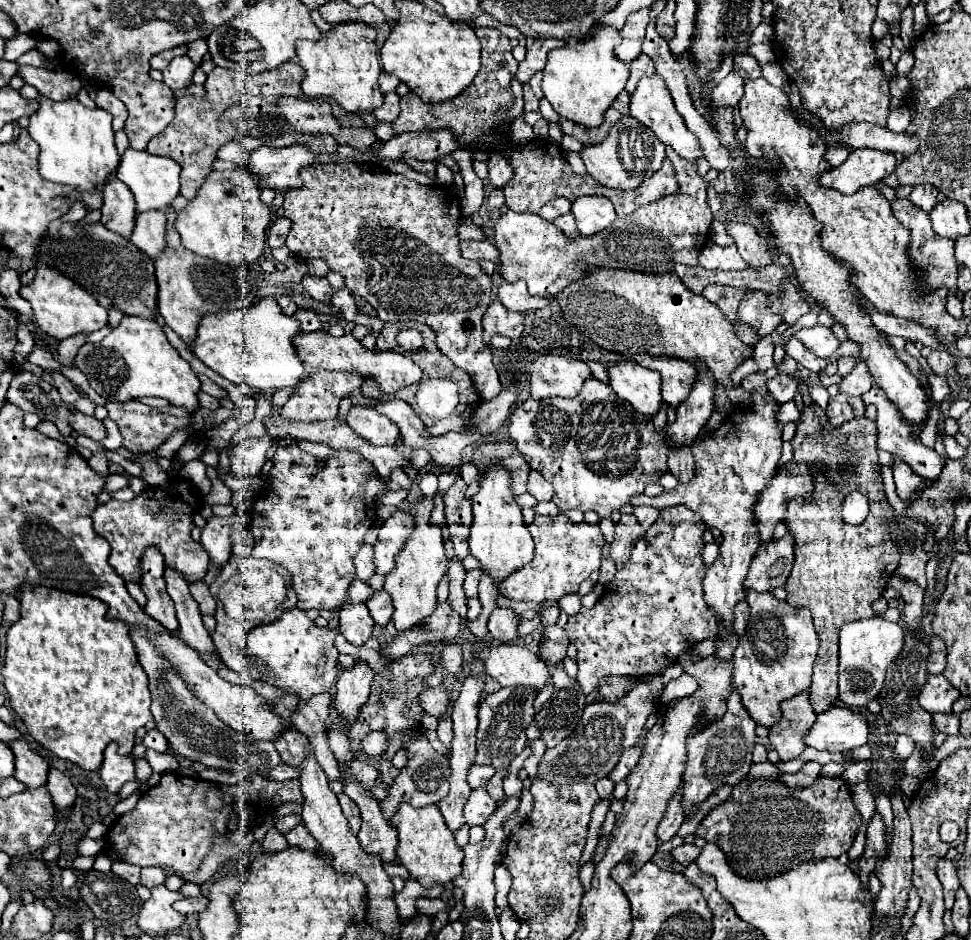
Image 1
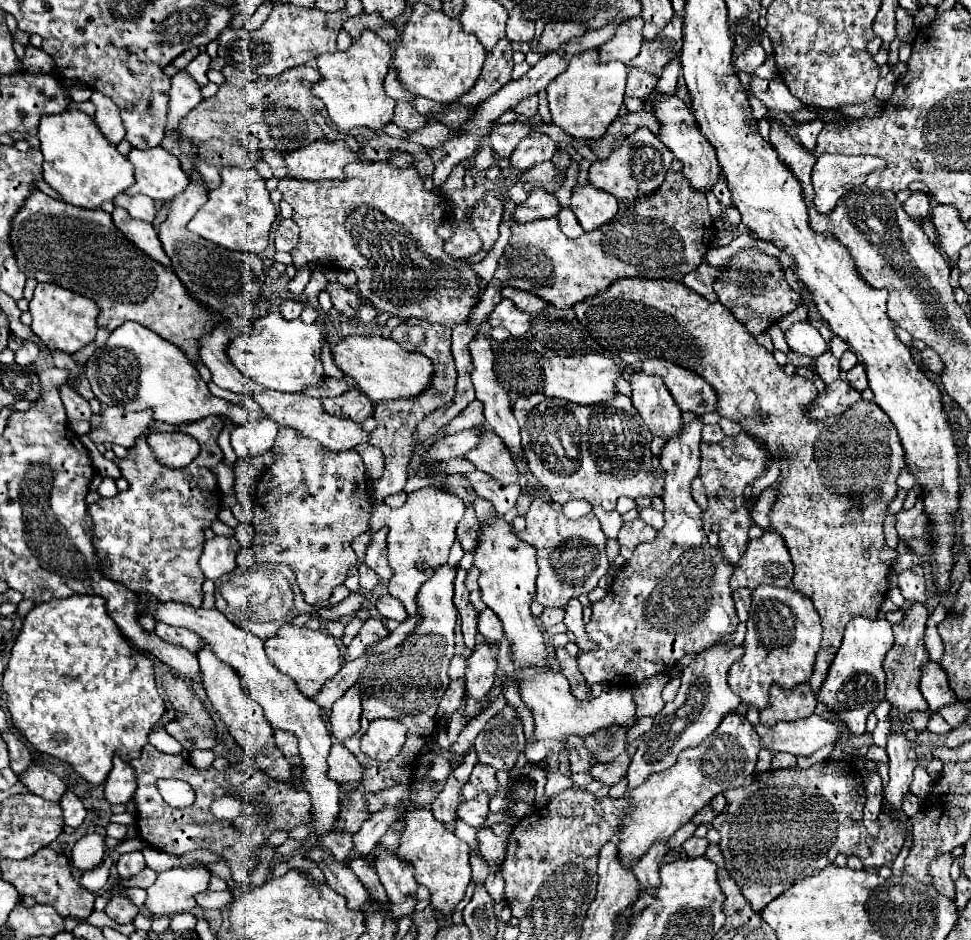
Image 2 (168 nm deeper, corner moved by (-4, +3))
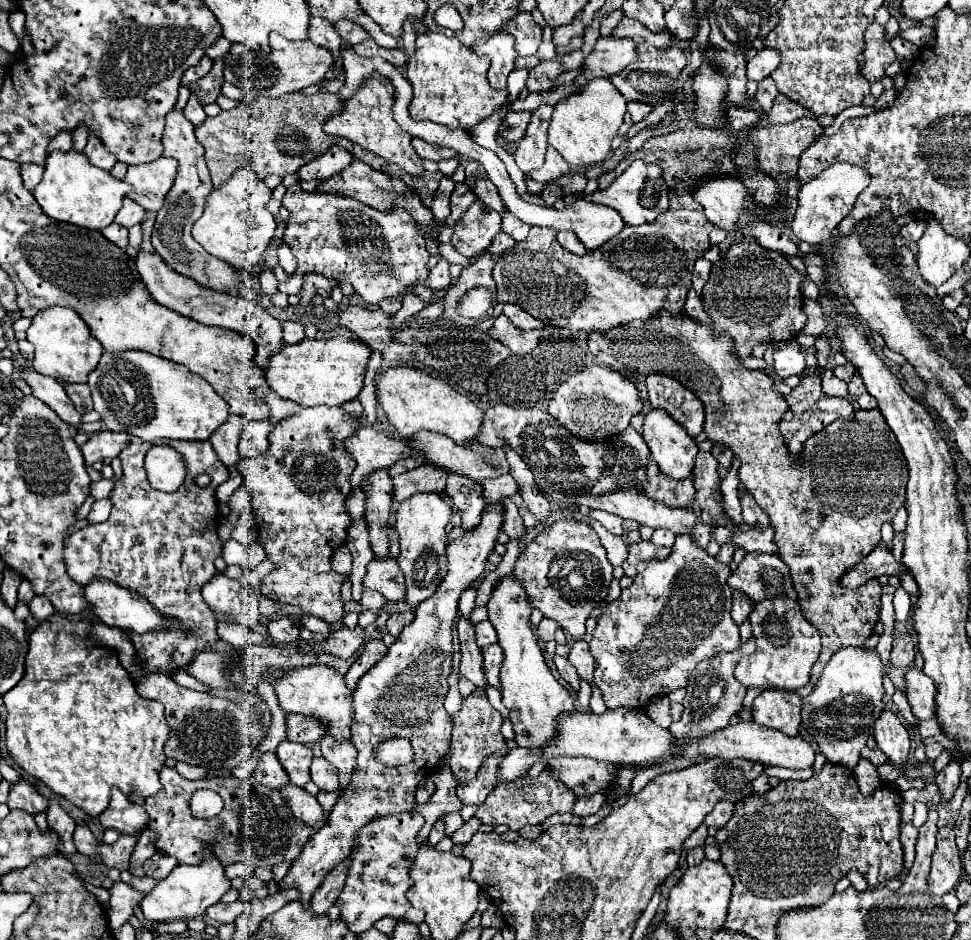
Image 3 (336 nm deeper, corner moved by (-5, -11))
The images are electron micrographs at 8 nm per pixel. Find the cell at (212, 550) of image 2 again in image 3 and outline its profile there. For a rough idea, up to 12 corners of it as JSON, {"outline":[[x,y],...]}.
{"outline":[[217,571],[203,585],[211,609],[237,617],[243,583]]}

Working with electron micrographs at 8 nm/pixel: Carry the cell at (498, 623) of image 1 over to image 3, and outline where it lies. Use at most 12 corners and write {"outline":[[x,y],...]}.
{"outline":[[489,621],[475,625],[479,647],[497,643],[497,633]]}

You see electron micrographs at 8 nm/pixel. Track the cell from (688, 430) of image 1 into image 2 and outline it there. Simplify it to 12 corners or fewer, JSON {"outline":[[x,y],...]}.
{"outline":[[700,417],[664,445],[666,525],[578,655],[632,687],[734,633],[734,567],[692,499]]}

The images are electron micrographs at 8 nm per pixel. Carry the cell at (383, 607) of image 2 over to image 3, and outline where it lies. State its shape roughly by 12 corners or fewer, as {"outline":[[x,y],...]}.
{"outline":[[413,611],[393,613],[387,631],[399,637],[405,625],[413,621]]}

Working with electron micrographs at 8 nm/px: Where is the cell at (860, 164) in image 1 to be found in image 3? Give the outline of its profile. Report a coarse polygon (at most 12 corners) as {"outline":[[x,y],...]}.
{"outline":[[833,163],[801,185],[791,221],[797,239],[833,237],[857,195],[865,169]]}

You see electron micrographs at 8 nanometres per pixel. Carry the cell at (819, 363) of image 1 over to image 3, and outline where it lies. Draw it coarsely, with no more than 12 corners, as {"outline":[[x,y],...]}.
{"outline":[[831,369],[823,375],[823,393],[847,397],[847,383]]}

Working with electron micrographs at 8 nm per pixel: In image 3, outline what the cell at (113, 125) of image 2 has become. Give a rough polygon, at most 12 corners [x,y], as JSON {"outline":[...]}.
{"outline":[[91,133],[85,155],[95,167],[111,169],[117,161]]}

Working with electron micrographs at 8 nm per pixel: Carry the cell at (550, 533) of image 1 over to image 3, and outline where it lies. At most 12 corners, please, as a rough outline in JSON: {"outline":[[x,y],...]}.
{"outline":[[555,521],[513,573],[581,639],[613,565],[585,521]]}

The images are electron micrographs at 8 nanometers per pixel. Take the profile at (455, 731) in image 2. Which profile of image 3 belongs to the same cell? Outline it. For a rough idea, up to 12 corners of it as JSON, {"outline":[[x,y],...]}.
{"outline":[[477,689],[453,719],[451,771],[477,775],[505,751],[501,713]]}

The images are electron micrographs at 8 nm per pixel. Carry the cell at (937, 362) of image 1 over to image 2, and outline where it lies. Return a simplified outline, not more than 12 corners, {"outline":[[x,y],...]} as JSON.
{"outline":[[922,349],[922,365],[932,373],[944,369],[932,349]]}

